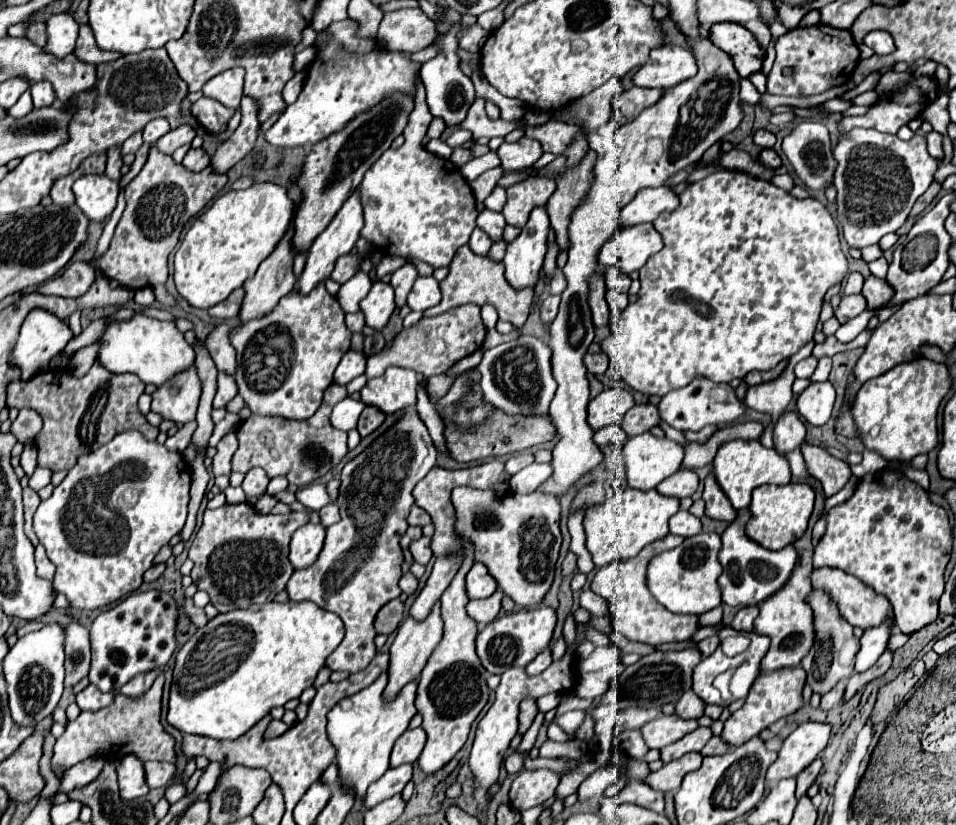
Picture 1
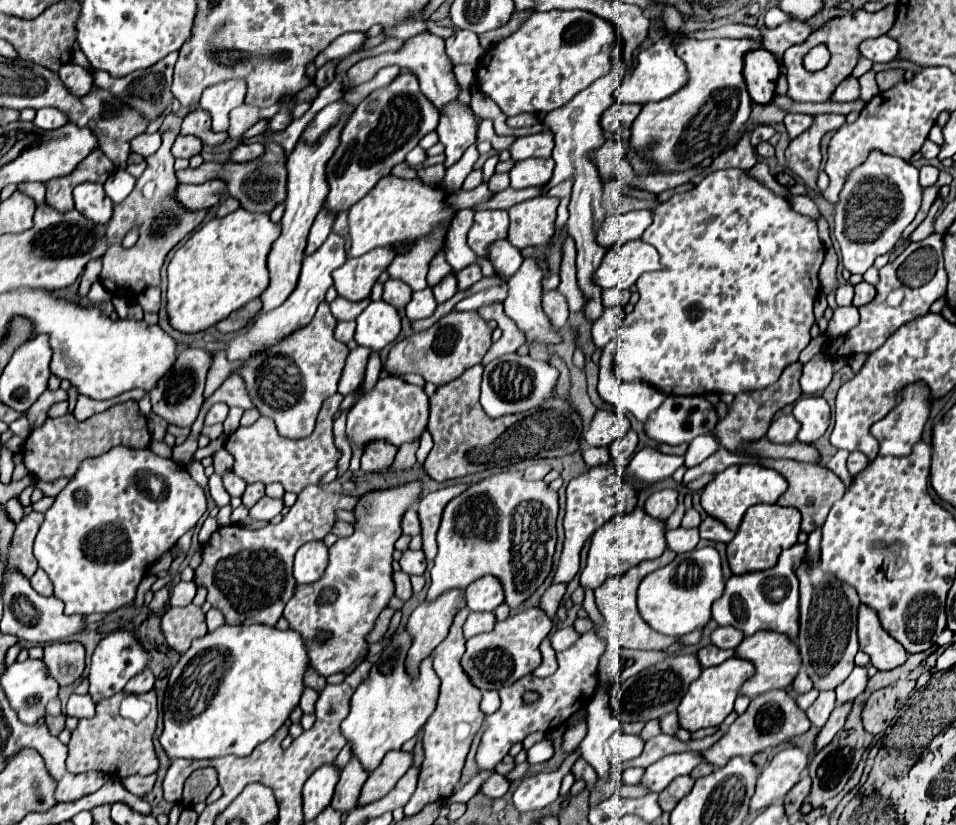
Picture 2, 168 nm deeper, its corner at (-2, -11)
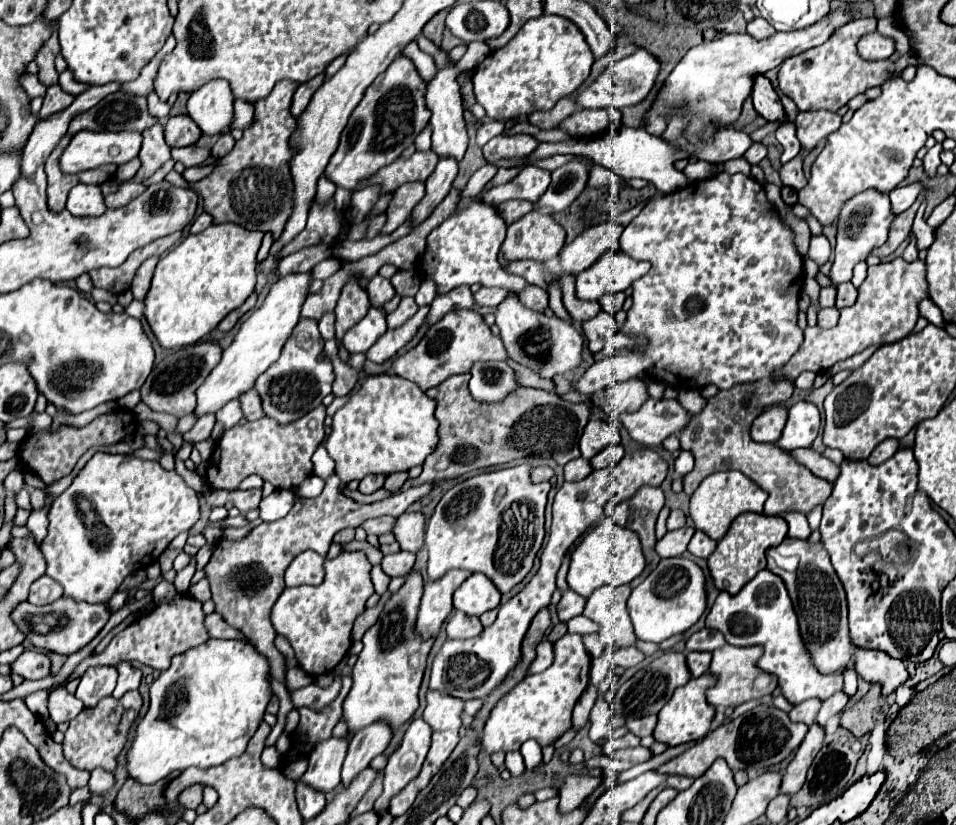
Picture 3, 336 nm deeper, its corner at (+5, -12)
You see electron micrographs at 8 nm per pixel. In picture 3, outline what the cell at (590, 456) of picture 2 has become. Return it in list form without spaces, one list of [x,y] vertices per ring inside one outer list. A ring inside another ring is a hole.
[[[577,458],[577,460],[571,460],[569,464],[565,464],[565,482],[583,480],[589,474],[591,474],[591,464],[585,458]]]

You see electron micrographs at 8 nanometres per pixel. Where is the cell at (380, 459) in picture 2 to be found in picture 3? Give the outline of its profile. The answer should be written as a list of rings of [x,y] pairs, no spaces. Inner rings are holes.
[[[367,476],[367,478],[361,480],[361,484],[359,484],[359,492],[361,492],[361,494],[373,494],[375,490],[383,488],[383,482],[385,482],[383,476]]]

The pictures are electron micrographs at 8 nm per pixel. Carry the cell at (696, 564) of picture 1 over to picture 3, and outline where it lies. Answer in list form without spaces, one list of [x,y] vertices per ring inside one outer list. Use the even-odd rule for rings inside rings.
[[[665,558],[657,568],[633,588],[627,600],[629,618],[637,640],[645,642],[663,642],[675,634],[689,630],[705,612],[705,576],[703,570],[687,558]]]

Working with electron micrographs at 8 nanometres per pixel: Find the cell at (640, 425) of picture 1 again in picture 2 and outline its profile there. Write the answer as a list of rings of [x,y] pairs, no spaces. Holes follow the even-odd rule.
[[[628,431],[626,435],[622,435],[614,445],[612,445],[612,461],[616,465],[622,465],[624,461],[628,461],[634,451],[636,451],[636,445],[638,445],[638,435],[636,431]]]

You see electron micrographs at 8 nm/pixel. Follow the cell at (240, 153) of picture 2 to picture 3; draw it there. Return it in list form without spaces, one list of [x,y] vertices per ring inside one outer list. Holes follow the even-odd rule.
[[[215,164],[201,166],[201,168],[189,168],[189,170],[183,172],[183,176],[185,176],[185,180],[187,180],[189,184],[193,184],[193,182],[199,182],[199,180],[201,180],[205,174],[209,174],[213,168],[215,168]]]

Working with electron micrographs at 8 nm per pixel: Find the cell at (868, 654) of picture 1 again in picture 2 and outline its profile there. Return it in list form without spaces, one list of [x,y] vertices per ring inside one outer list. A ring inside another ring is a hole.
[[[864,665],[864,667],[854,667],[854,671],[850,673],[850,677],[840,683],[840,687],[836,687],[836,699],[838,703],[844,703],[844,701],[850,701],[850,699],[856,699],[868,685],[868,669],[870,665]]]

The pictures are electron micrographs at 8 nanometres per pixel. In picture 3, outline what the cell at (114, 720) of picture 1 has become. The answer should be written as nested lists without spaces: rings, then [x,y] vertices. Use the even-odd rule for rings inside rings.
[[[137,690],[127,692],[121,700],[113,700],[113,696],[103,698],[95,708],[85,708],[73,722],[69,722],[69,730],[65,732],[63,740],[63,754],[65,758],[79,770],[93,770],[93,768],[103,768],[113,772],[117,766],[117,756],[125,746],[127,740],[127,730],[135,722],[137,714],[141,710],[141,696]],[[115,706],[123,706],[125,712],[121,714],[121,720],[117,724],[111,722],[111,712]]]

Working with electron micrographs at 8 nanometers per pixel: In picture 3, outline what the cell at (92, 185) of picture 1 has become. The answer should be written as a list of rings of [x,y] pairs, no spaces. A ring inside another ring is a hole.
[[[77,184],[67,198],[65,206],[73,216],[101,216],[107,208],[103,202],[103,194],[99,186]]]

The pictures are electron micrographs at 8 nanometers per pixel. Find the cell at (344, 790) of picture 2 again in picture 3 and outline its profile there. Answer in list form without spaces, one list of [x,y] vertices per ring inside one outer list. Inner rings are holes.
[[[377,720],[353,734],[341,772],[343,786],[349,786],[349,782],[361,770],[365,770],[377,754],[381,754],[387,748],[391,736],[393,736],[393,728],[389,728],[389,724],[385,724],[383,720]]]

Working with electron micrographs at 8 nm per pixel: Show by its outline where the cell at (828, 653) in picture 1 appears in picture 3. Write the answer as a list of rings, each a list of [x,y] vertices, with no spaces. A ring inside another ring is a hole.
[[[789,536],[777,546],[777,552],[799,556],[799,566],[795,572],[785,572],[775,562],[767,562],[767,568],[773,574],[777,574],[787,586],[789,596],[793,600],[793,608],[799,616],[801,636],[813,656],[813,662],[817,664],[817,668],[825,674],[837,672],[839,668],[843,668],[851,662],[851,644],[849,644],[849,634],[847,634],[849,626],[847,626],[845,590],[843,590],[841,580],[835,574],[835,568],[831,566],[829,554],[821,546],[821,542],[811,544],[807,540],[797,540],[797,538],[789,538]]]

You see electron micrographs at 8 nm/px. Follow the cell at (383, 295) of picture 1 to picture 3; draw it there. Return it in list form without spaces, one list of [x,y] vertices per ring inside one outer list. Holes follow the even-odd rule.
[[[371,308],[361,322],[357,322],[353,328],[345,332],[343,344],[349,354],[355,354],[355,352],[365,354],[385,332],[387,332],[385,310]]]

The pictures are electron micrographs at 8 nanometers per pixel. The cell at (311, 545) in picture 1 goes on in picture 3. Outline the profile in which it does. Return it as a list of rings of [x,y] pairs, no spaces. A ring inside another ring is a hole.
[[[307,550],[301,552],[287,568],[285,572],[285,584],[287,586],[301,586],[301,584],[309,584],[309,586],[317,586],[323,582],[323,560],[321,556],[317,556],[317,552]]]

